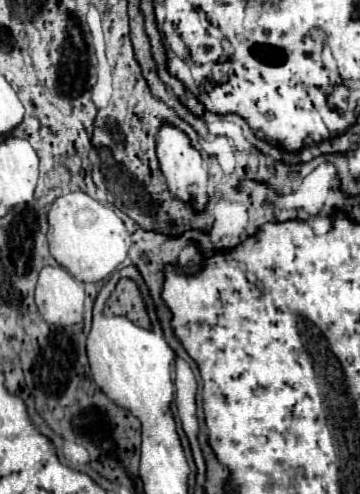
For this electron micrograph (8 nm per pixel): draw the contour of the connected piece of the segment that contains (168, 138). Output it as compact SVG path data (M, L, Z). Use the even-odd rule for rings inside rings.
M162 123L158 129L158 141L156 141L156 155L160 161L160 169L168 181L168 189L172 191L172 195L176 195L178 199L190 203L194 209L204 209L206 201L208 201L208 193L206 193L206 183L208 183L208 173L206 167L202 163L200 151L196 151L190 143L190 137L178 129L172 123Z

